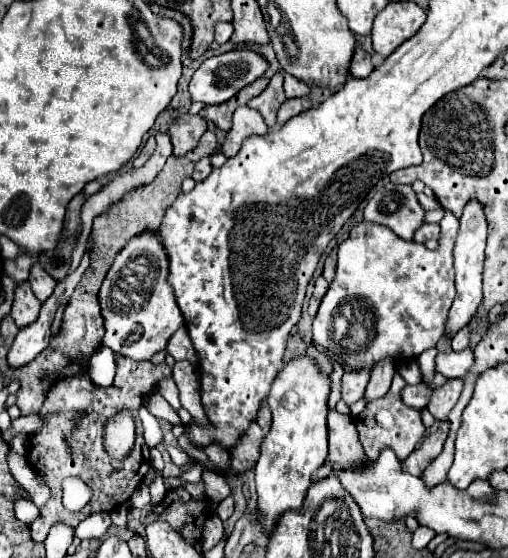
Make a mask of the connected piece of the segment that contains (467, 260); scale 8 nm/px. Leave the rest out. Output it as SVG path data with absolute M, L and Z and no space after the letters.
M471 201L467 203L463 217L459 219L459 235L457 235L457 243L455 243L455 287L457 287L457 295L453 299L453 305L449 309L449 317L447 317L447 329L445 329L445 337L453 337L459 329L467 327L469 321L473 319L477 307L479 307L479 299L483 299L481 293L481 273L483 273L483 251L485 251L485 239L487 239L487 221L483 215L483 207L479 207L479 203Z

